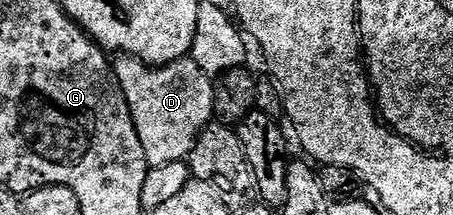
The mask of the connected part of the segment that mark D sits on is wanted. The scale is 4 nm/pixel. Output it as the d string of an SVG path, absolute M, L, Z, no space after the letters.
M119 56L113 65L127 97L137 136L141 136L148 167L184 161L215 113L212 75L206 74L190 57L170 62L168 66L149 66L139 58Z

